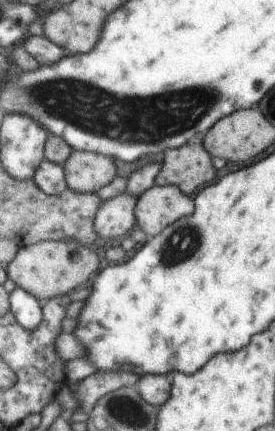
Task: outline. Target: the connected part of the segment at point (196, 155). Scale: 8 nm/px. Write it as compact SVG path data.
M193 136L181 147L166 149L155 185L177 186L185 195L193 195L195 189L215 180L216 169L211 156L204 148L204 142Z

